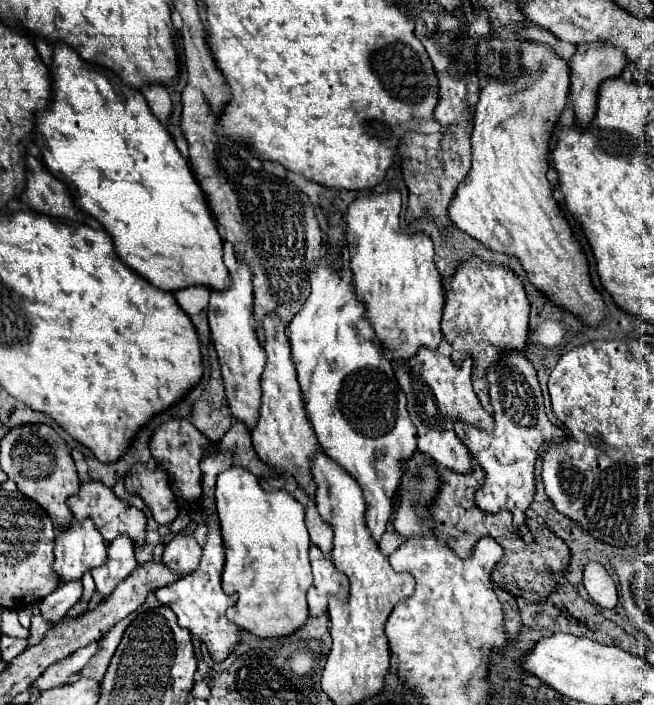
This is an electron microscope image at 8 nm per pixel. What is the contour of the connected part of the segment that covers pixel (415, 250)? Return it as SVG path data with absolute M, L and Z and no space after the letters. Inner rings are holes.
M391 187L385 193L379 195L365 195L357 197L353 203L349 203L347 213L345 213L345 223L347 223L347 251L349 251L349 261L351 261L351 271L353 271L353 283L359 299L367 303L367 317L371 319L371 325L375 327L375 333L383 347L389 347L393 351L395 359L407 361L409 355L415 355L415 351L421 345L427 345L431 349L437 349L441 341L441 311L445 303L443 295L443 283L435 265L435 251L433 251L433 241L429 235L417 231L413 235L403 233L401 223L399 223L399 213L401 213L401 193Z

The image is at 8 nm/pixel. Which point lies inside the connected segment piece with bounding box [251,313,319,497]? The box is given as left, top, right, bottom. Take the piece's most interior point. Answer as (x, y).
(283, 438)

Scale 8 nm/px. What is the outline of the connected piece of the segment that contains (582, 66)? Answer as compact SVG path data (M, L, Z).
M603 41L577 45L575 55L569 59L569 69L571 69L571 97L573 97L573 107L575 107L575 119L581 127L587 127L587 123L595 115L597 89L601 81L605 81L607 77L619 77L625 65L627 65L627 55L623 53L623 49L615 45L607 45Z

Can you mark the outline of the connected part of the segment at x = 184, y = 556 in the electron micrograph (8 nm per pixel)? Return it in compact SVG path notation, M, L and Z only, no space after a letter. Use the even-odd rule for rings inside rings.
M177 533L163 551L163 563L177 571L179 575L187 575L195 571L201 555L201 545L195 541L195 537L189 537L187 533Z

